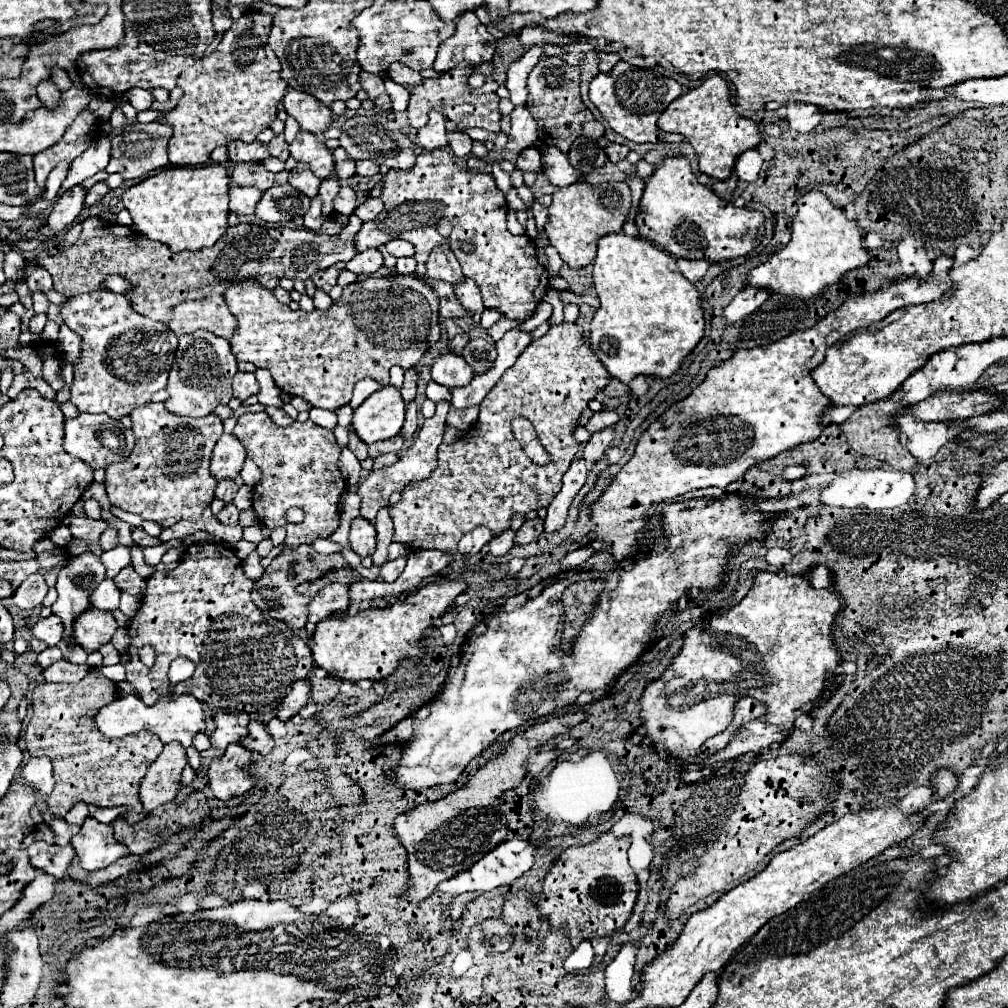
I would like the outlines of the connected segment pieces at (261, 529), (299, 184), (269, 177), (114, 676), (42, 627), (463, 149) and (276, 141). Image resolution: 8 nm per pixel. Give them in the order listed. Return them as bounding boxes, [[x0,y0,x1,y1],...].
[[244,523,271,543],[288,163,320,197],[236,163,274,191],[98,663,126,682],[32,615,62,647],[448,133,472,157],[268,133,290,161]]

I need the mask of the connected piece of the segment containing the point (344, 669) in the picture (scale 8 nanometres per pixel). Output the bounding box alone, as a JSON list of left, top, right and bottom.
[312,581,464,681]

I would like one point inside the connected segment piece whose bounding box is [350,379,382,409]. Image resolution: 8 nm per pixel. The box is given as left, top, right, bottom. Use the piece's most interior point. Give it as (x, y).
(365, 388)

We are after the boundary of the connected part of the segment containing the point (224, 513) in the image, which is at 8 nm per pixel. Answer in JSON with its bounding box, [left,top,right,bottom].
[216,505,240,525]

